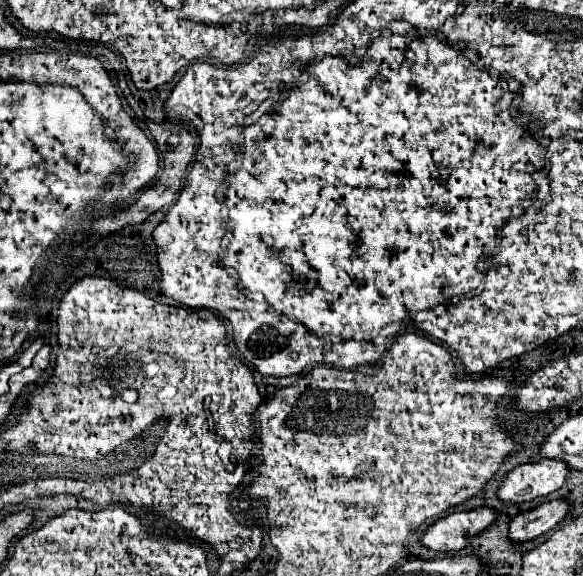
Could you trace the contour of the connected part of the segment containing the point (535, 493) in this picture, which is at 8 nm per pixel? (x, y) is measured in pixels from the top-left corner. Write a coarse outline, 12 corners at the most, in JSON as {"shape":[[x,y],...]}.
{"shape":[[561,460],[521,464],[503,478],[497,498],[521,504],[563,486]]}

